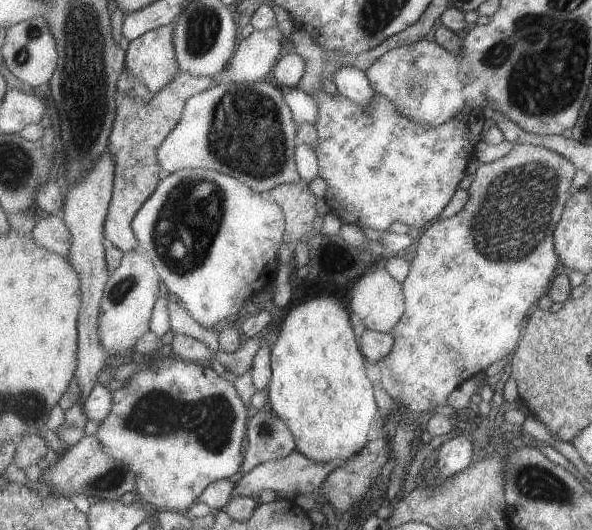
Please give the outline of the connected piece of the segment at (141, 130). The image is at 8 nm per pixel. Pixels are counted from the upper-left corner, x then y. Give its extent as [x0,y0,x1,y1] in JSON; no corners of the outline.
[105,73,215,253]

